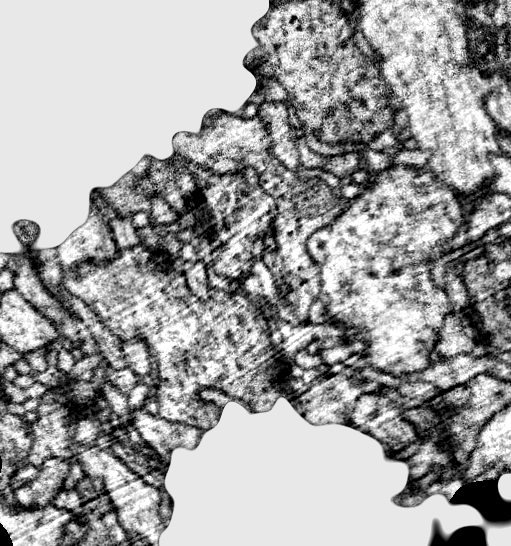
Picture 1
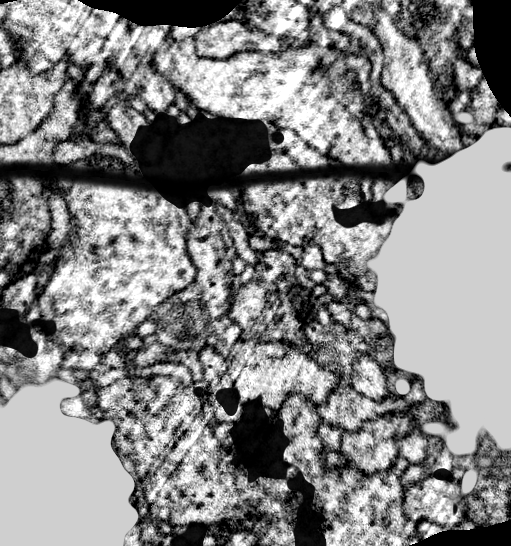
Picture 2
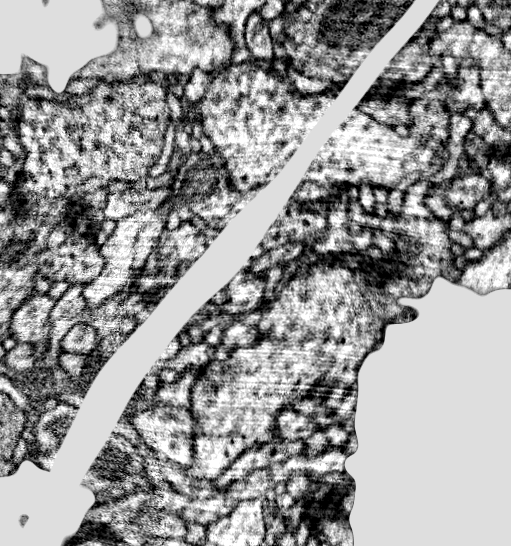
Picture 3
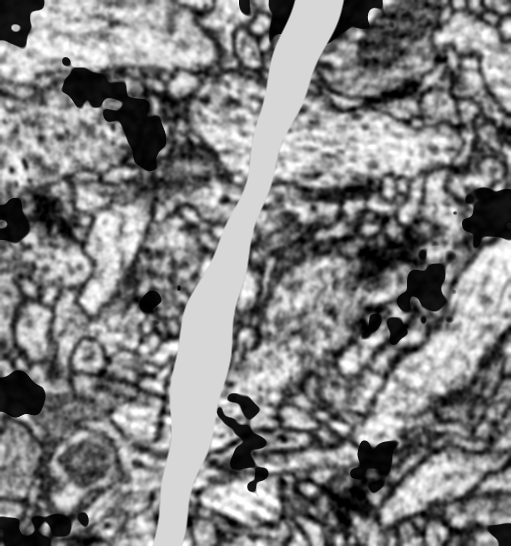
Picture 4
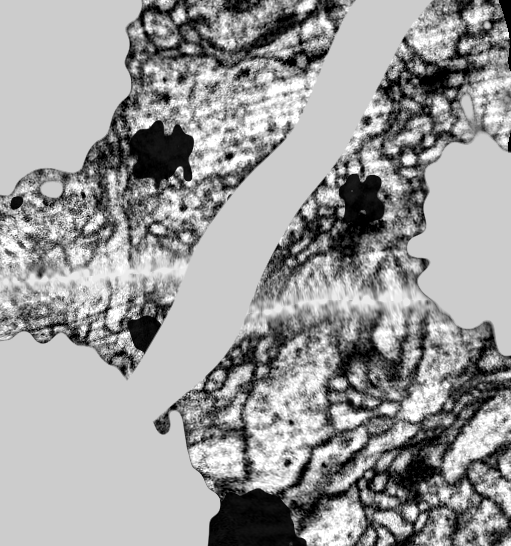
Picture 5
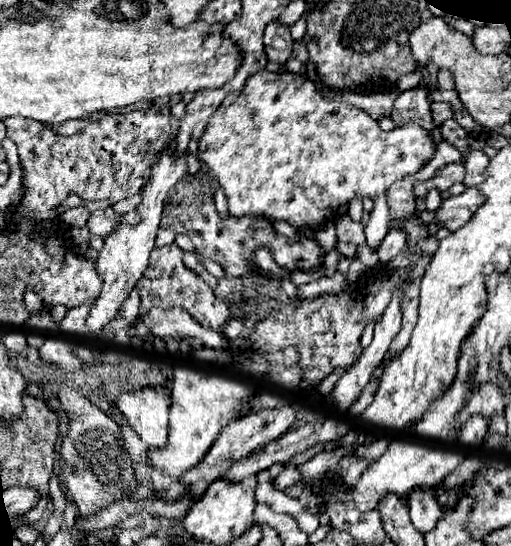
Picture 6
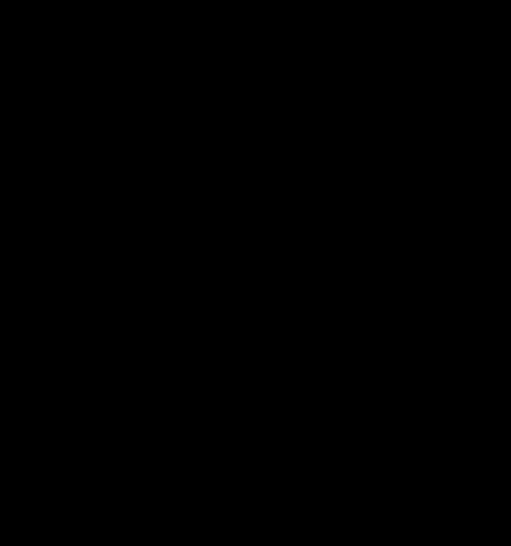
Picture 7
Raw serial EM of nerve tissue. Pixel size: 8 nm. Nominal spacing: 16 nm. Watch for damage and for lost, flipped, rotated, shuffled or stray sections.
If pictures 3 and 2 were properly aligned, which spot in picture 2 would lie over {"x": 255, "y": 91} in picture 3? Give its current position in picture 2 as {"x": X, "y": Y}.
{"x": 72, "y": 288}

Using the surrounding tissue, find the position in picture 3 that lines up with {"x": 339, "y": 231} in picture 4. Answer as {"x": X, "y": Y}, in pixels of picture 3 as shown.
{"x": 334, "y": 244}

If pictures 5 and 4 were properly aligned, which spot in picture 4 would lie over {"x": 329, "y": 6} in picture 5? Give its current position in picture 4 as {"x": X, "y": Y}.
{"x": 454, "y": 84}

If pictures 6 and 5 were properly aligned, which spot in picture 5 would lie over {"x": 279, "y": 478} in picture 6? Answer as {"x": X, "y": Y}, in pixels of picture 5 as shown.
{"x": 375, "y": 481}

